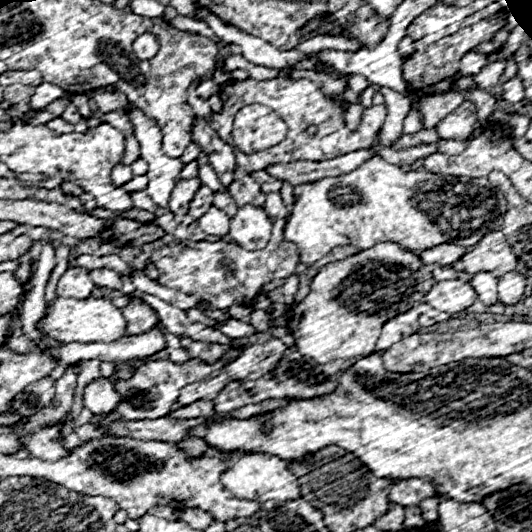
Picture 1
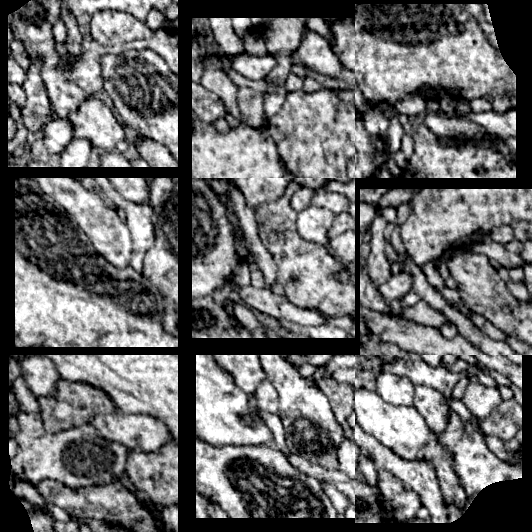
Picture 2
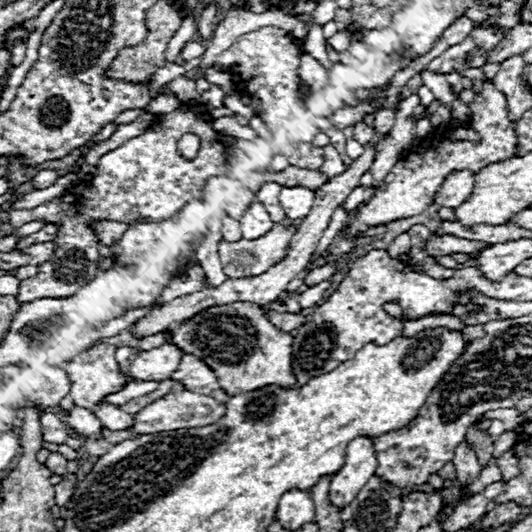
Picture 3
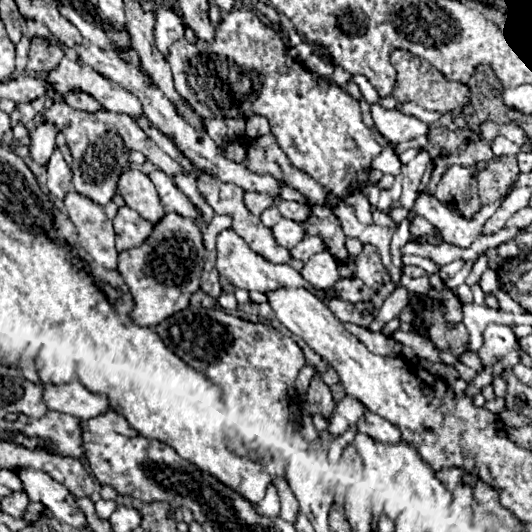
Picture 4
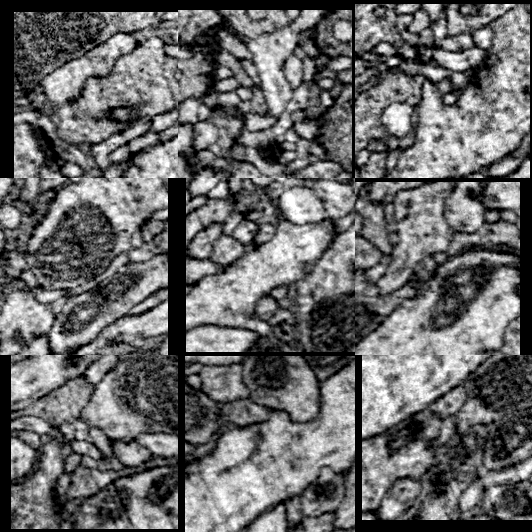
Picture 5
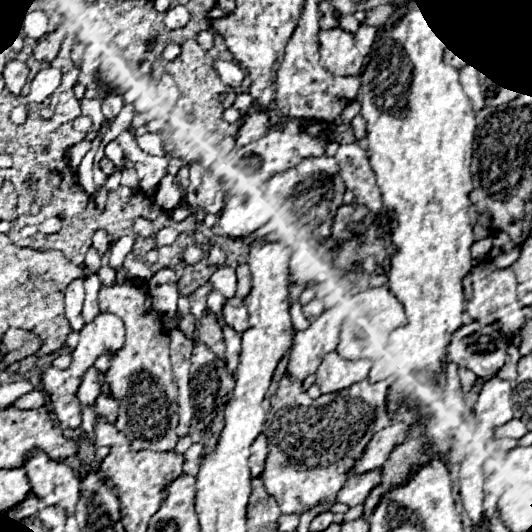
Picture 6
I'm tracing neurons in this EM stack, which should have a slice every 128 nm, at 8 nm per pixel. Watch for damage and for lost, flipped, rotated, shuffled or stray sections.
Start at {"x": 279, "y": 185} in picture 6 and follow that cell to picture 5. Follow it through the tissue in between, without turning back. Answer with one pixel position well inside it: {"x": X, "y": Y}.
{"x": 365, "y": 255}

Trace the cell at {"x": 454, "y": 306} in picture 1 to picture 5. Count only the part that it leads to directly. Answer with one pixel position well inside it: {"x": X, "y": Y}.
{"x": 201, "y": 343}

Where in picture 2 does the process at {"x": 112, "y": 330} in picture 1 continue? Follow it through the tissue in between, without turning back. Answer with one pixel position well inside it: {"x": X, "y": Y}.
{"x": 401, "y": 431}

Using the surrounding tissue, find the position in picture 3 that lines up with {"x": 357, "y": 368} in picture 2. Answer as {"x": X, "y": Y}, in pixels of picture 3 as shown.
{"x": 413, "y": 211}

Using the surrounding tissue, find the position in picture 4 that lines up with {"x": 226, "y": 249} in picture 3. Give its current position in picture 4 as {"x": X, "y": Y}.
{"x": 256, "y": 217}

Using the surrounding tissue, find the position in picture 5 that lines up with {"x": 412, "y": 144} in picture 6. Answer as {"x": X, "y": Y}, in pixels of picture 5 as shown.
{"x": 437, "y": 324}

